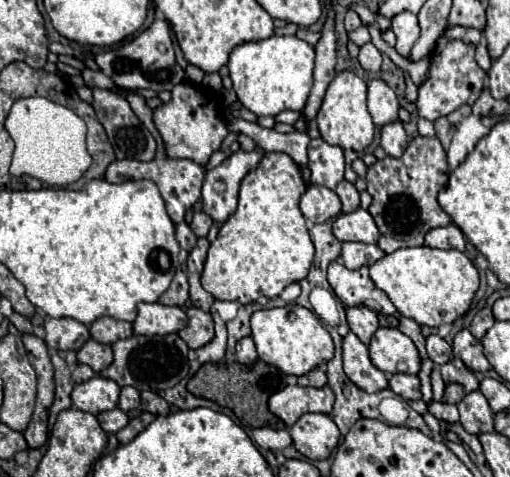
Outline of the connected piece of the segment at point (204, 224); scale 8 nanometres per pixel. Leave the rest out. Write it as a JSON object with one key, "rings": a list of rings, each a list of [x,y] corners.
{"rings":[[[196,212],[196,214],[194,214],[194,220],[192,220],[192,224],[190,224],[192,232],[194,232],[198,238],[200,238],[200,236],[206,236],[208,230],[210,230],[210,226],[212,226],[212,218],[206,216],[204,212]]]}

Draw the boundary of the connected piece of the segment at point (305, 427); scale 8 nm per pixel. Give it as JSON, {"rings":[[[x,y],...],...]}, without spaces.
{"rings":[[[304,414],[292,426],[294,448],[308,460],[324,460],[338,444],[340,432],[328,414]]]}

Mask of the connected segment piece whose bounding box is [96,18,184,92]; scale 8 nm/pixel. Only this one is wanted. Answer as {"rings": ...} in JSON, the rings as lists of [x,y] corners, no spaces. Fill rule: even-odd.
{"rings":[[[156,18],[150,28],[146,28],[142,34],[122,44],[120,48],[98,54],[96,62],[100,70],[106,76],[110,76],[120,88],[148,88],[154,92],[162,92],[162,90],[172,90],[176,84],[184,80],[184,70],[178,66],[174,56],[168,24],[162,18]]]}

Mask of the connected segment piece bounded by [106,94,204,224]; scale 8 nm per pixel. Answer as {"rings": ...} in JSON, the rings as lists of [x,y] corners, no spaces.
{"rings":[[[136,94],[126,96],[126,100],[132,104],[132,110],[134,110],[136,116],[140,118],[140,122],[142,122],[142,124],[152,132],[152,136],[156,138],[158,150],[156,150],[154,160],[150,160],[150,162],[132,162],[132,160],[118,160],[118,162],[112,162],[112,164],[108,166],[108,170],[106,170],[106,180],[108,180],[108,182],[114,182],[114,184],[124,182],[124,180],[152,180],[152,182],[158,186],[158,190],[160,190],[160,194],[162,194],[162,198],[164,198],[164,202],[166,202],[168,216],[172,218],[174,224],[180,224],[180,222],[184,222],[186,210],[192,208],[192,204],[200,198],[200,188],[202,188],[202,180],[204,180],[204,170],[202,170],[196,162],[192,162],[192,160],[168,160],[168,158],[166,158],[166,152],[164,152],[164,142],[162,142],[162,138],[160,138],[160,134],[158,134],[158,130],[156,130],[156,126],[154,126],[154,122],[152,122],[152,110],[146,106],[146,100],[144,100],[142,96],[136,96]]]}

